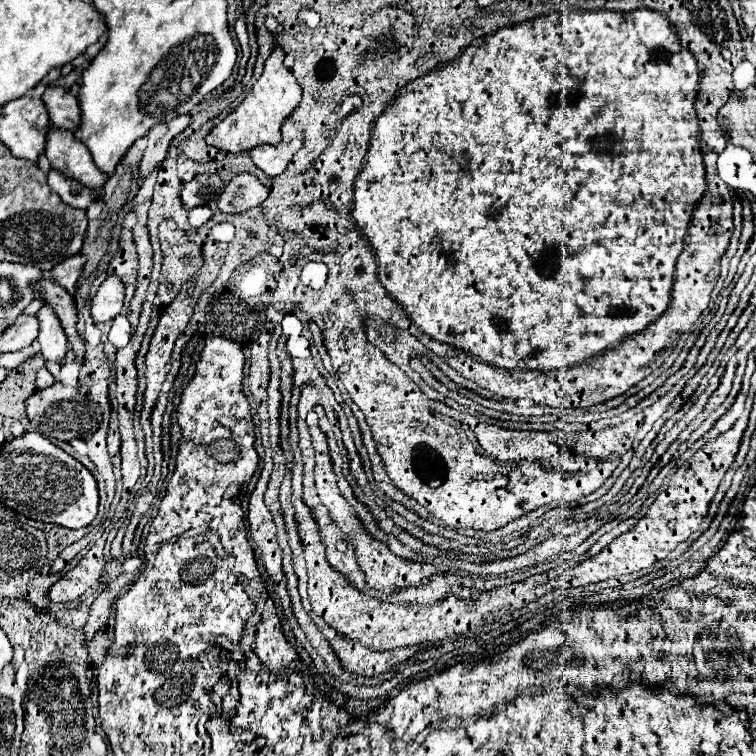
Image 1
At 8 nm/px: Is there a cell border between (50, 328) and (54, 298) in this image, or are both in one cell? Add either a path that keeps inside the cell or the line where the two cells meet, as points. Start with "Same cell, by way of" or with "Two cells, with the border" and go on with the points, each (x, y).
Two cells, with the border (45, 305), (49, 306), (59, 319), (67, 335), (68, 345)

